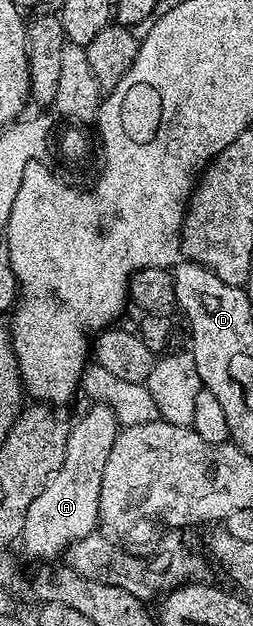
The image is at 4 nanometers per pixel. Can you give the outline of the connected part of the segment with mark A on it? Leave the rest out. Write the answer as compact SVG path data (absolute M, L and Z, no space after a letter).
M93 404L93 407L78 422L72 423L67 452L59 472L35 496L31 508L27 508L27 520L23 524L20 541L33 558L53 560L68 551L72 542L86 538L98 529L101 517L101 485L103 468L107 468L107 456L117 439L119 423L113 407L108 404Z

